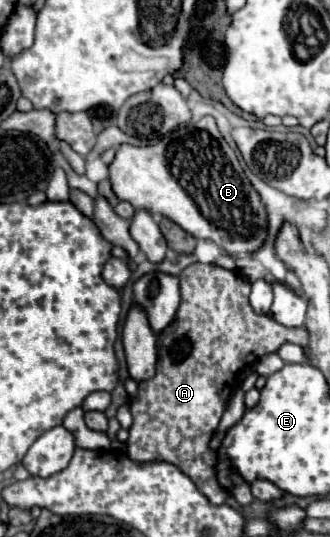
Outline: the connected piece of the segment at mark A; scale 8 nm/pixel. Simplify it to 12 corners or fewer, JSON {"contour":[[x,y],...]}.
{"contour":[[195,262],[129,404],[129,458],[229,492],[207,444],[247,364],[307,330]]}

